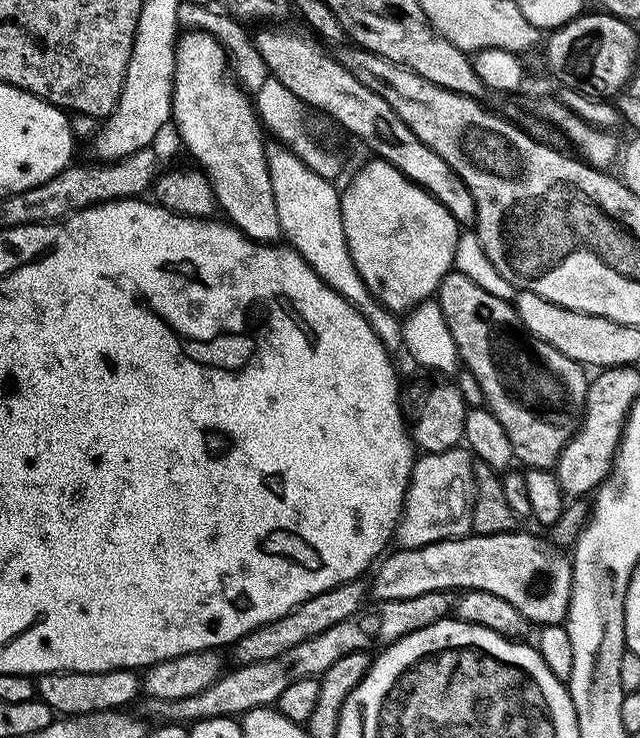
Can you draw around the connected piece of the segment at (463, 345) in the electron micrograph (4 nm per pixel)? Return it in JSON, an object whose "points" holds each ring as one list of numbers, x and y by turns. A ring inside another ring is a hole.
{"points":[[455,270,444,276,437,289,436,301,446,318,447,328,451,339,455,342,457,357,470,374,476,378,485,396,489,412,502,422,502,430,510,441,512,455,517,461,521,460,525,469,551,469,556,463,560,452,572,438,572,433,578,428,578,413,584,407,584,399,588,393,589,381,574,380,560,367,554,366,550,357,548,342,542,338,534,338,525,330,524,323,516,313,515,307,507,307,507,312,496,312,501,301,475,285,466,275]]}

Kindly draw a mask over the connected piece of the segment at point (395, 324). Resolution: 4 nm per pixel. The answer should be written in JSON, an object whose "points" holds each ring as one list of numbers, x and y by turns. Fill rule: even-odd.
{"points":[[269,143,266,151,270,182,274,186,274,206,278,206,278,222,283,239,298,254,302,254,304,261,315,270,318,278,322,278,322,282,326,282,326,286,342,294,342,298,346,298,346,302,354,305,362,318,370,322,374,334,378,334,382,346,401,369,413,367,412,357,404,351,401,321,372,297,366,282,362,282,362,274,358,274,358,266,354,266,354,258,346,242,346,230,342,226,340,192,335,188,337,185,310,170,309,166,279,143]]}

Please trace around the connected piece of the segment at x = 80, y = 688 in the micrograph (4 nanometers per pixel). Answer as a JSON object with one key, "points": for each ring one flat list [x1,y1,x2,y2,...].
{"points":[[131,668,106,670,105,672,46,672,35,681,35,695,46,706,52,708,53,713,64,718,73,716,90,716,97,712,115,712,129,707,128,703,142,692,142,680]]}

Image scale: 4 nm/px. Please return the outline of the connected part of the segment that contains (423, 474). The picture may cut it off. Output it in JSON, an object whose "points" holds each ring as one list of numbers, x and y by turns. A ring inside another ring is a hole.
{"points":[[467,447,429,452,413,463,394,531,400,548,421,548,439,540,456,540,472,532,470,505,474,493,473,457]]}

